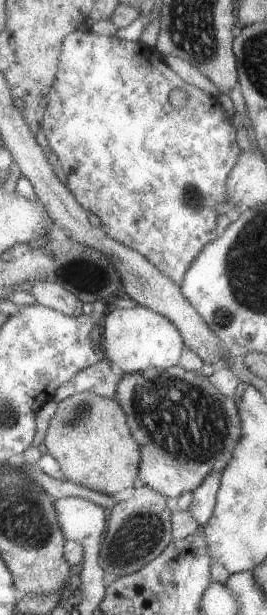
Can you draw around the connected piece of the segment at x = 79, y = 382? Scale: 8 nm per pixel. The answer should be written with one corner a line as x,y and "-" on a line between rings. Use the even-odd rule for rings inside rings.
104,358
100,362
85,368
70,382
58,388
52,398
59,403
73,394
90,391
100,396
114,399
120,379
123,377
117,370
118,366

